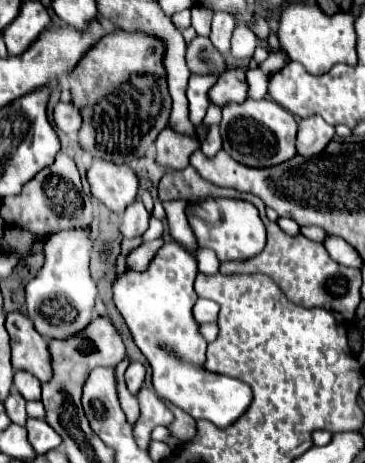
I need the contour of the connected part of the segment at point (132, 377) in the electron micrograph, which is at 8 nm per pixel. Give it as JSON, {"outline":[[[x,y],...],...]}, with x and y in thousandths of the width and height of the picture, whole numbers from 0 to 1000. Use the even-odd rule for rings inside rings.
{"outline":[[[367,780],[367,784],[351,788],[351,797],[345,797],[345,832],[351,832],[351,840],[356,840],[362,853],[373,853],[378,840],[389,836],[395,806],[400,806],[400,797],[395,797],[389,784],[373,784],[373,780]]]}

